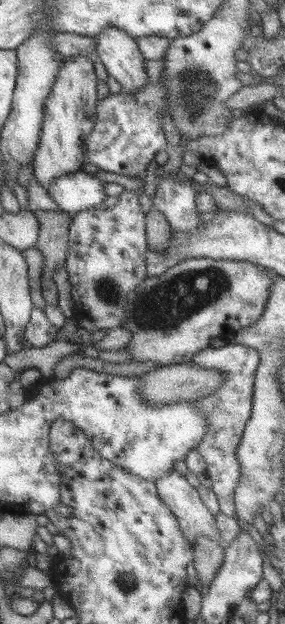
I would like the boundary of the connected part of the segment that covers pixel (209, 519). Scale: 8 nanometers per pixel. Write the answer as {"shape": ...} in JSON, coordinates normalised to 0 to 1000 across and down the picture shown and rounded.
{"shape":[[[596,752],[540,774],[561,801],[618,829],[656,869],[677,873],[695,859],[716,859],[772,870],[772,853],[747,824],[716,811],[691,784],[660,776],[646,763]]]}

